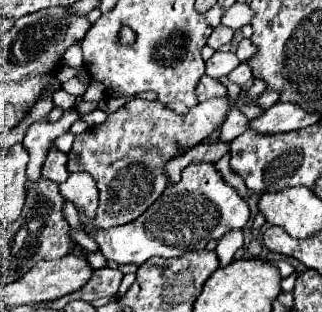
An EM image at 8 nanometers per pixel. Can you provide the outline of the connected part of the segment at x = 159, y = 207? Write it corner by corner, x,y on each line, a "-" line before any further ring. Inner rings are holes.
196,163
182,171
182,179
178,185
168,185
164,193
148,207
146,213
142,213
132,223
110,227
110,229
92,229
88,235
100,245
100,251
106,259
114,259
116,263
132,263
142,265
150,257
180,257
188,251
200,251
206,247
208,241
220,239
230,229
242,229
250,219
250,209
246,201
232,189
222,175
216,171
212,163

